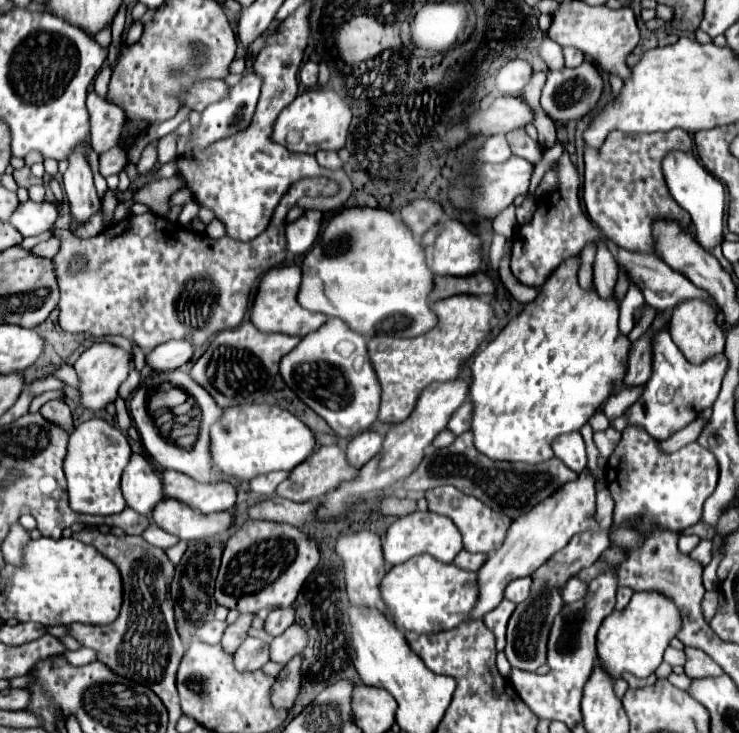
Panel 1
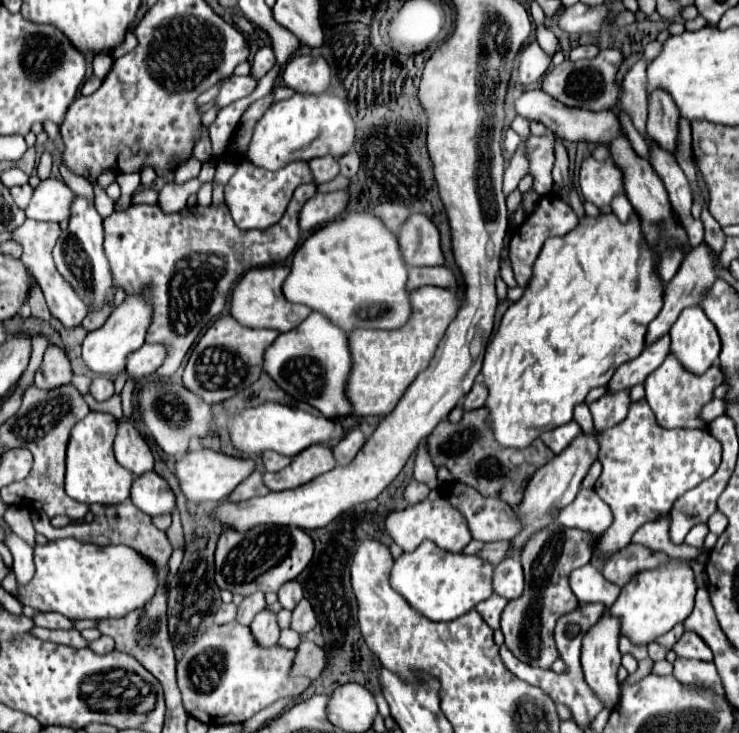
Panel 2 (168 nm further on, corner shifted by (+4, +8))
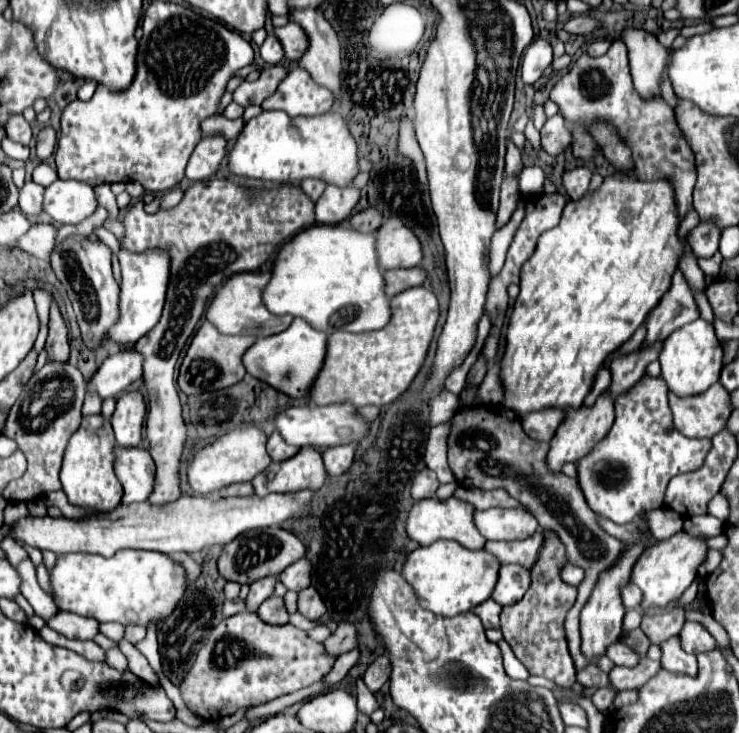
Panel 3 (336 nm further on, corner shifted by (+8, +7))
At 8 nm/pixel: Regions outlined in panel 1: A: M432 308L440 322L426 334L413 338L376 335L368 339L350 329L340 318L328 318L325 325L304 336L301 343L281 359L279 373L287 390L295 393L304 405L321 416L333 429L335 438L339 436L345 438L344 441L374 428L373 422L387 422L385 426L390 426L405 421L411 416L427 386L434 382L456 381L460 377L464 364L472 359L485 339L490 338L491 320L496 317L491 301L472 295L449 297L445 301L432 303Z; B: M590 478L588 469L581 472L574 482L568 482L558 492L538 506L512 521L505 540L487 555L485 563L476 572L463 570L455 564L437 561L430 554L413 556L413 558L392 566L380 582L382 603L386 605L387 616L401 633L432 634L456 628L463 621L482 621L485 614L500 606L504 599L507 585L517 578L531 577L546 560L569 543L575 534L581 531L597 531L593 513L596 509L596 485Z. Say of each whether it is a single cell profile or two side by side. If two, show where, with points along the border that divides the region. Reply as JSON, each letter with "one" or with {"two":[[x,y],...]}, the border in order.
{"A":{"two":[[368,339],[368,355],[381,388],[378,421]]},"B":{"two":[[476,573],[476,601],[466,615],[466,620]]}}

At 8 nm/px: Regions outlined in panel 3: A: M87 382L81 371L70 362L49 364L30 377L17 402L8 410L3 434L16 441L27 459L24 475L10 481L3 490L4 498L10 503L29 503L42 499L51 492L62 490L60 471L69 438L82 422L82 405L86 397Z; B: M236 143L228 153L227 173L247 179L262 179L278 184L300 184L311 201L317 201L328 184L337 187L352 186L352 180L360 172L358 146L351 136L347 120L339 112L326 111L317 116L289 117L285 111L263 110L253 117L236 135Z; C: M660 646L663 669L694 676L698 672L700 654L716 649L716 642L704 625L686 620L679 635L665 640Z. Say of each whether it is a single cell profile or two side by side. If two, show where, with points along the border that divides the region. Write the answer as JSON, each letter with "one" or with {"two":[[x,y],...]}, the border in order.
{"A":"one","B":{"two":[[300,183],[306,177],[318,177],[327,184]]},"C":{"two":[[679,636],[680,646],[686,652],[698,657]]}}

